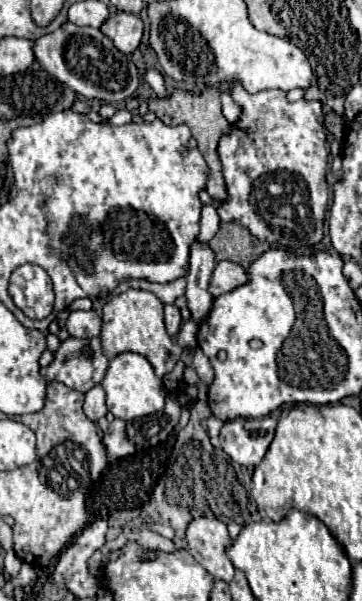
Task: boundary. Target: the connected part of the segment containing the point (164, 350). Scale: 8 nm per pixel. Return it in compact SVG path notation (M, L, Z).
M128 289L116 297L112 297L104 305L102 315L102 351L108 359L114 359L120 353L128 351L144 355L154 367L158 377L164 377L174 369L180 359L180 347L172 343L170 335L164 329L164 303L150 291L144 289Z

